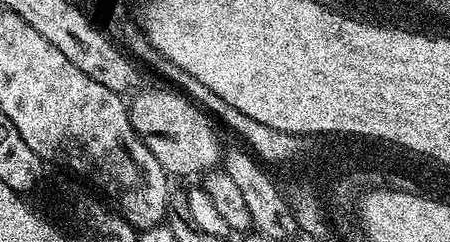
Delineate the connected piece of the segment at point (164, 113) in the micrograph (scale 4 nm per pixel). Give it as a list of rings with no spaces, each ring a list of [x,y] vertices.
[[[140,89],[134,95],[136,98],[129,102],[131,123],[142,136],[145,148],[157,156],[157,164],[161,164],[168,175],[175,177],[176,174],[179,178],[187,178],[190,174],[202,176],[208,170],[216,169],[221,162],[221,145],[211,127],[212,119],[190,97],[179,92],[174,94],[174,89],[168,89]]]

